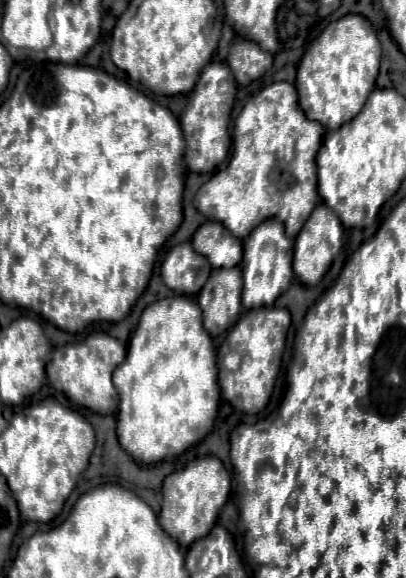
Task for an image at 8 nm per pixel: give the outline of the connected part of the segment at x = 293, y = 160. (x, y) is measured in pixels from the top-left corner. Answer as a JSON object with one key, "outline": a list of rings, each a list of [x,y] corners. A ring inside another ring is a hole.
{"outline":[[[275,82],[263,88],[243,106],[241,114],[237,116],[233,126],[233,156],[229,160],[229,166],[217,172],[209,182],[199,188],[195,196],[197,210],[209,220],[221,220],[221,224],[225,224],[225,228],[229,228],[229,232],[233,232],[233,236],[237,238],[249,236],[249,232],[267,218],[275,218],[285,224],[287,236],[295,238],[319,200],[315,156],[321,148],[324,134],[325,128],[319,122],[309,120],[301,110],[293,84]]]}

